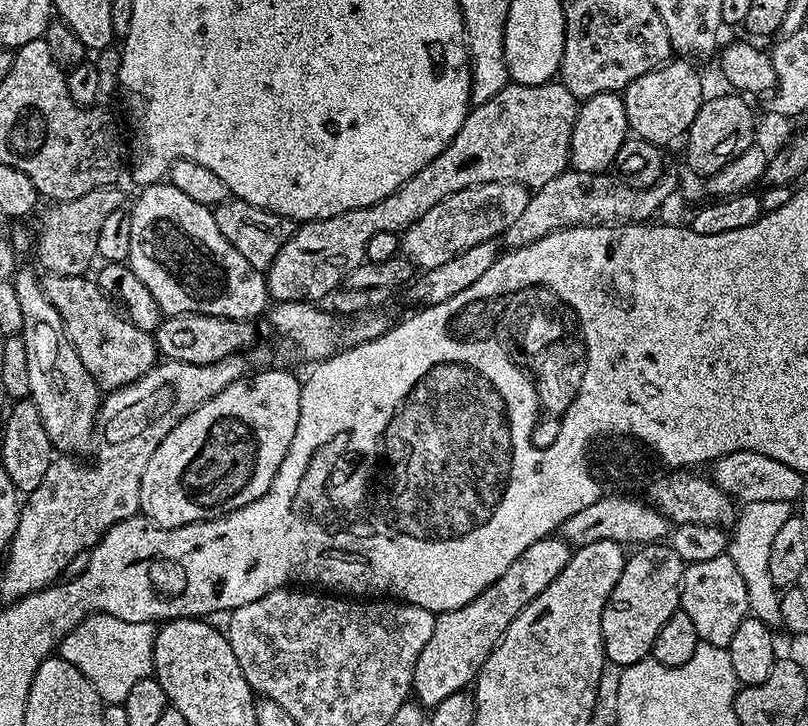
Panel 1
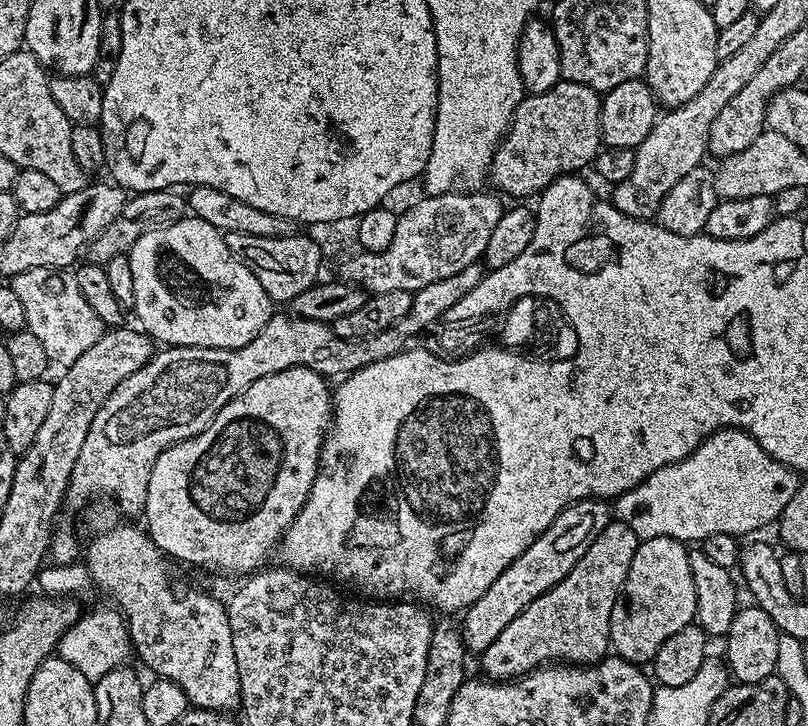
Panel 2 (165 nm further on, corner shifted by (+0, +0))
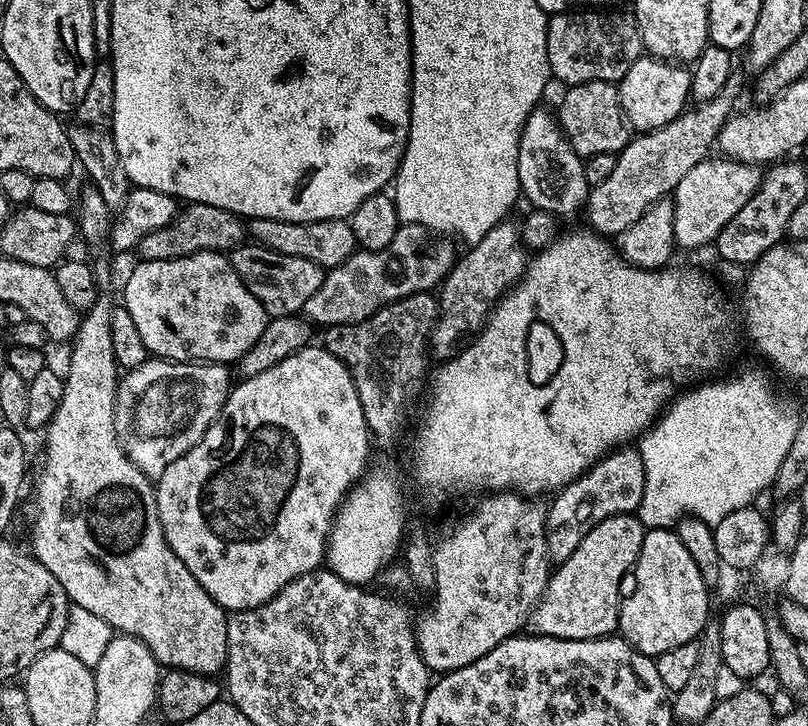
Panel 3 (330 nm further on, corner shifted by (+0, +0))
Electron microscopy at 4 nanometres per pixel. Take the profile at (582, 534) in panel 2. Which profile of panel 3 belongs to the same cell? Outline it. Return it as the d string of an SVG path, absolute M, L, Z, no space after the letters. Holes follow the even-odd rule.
M621 446L615 452L603 456L593 468L583 472L574 482L560 489L551 497L544 518L544 533L549 561L559 562L570 558L574 550L590 534L598 522L611 516L635 513L642 502L642 486L646 484L646 472L642 470L642 458L632 446Z

